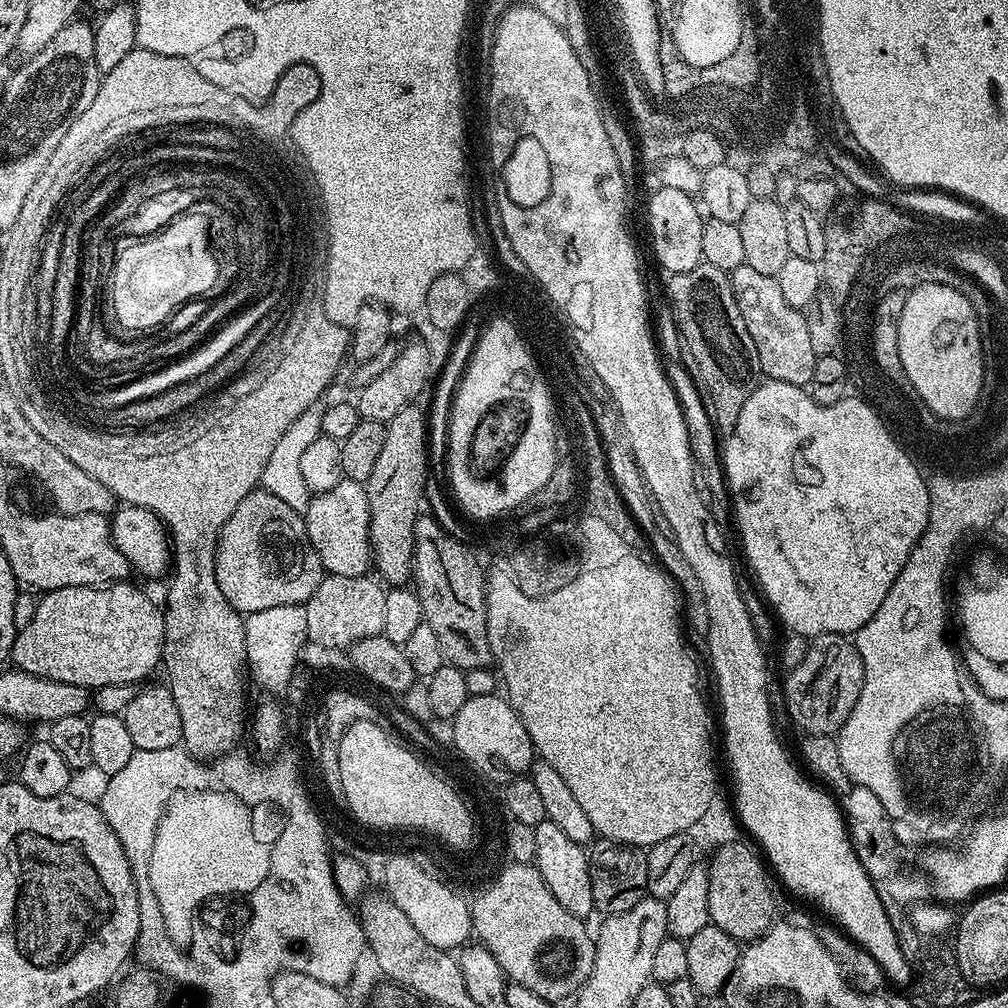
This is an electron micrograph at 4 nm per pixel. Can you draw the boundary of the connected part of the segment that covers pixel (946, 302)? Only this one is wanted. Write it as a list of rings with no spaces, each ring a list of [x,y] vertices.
[[[922,284],[914,289],[912,300],[906,300],[904,324],[898,325],[898,354],[906,370],[906,378],[917,392],[918,398],[942,421],[963,421],[971,417],[984,386],[984,352],[980,328],[970,322],[966,302],[948,288],[935,288]]]

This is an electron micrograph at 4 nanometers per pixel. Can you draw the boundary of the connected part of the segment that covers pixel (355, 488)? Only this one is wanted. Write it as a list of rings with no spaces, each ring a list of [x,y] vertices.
[[[340,480],[332,490],[315,493],[302,513],[308,541],[314,546],[327,575],[363,576],[373,563],[370,506],[367,490],[359,480]]]

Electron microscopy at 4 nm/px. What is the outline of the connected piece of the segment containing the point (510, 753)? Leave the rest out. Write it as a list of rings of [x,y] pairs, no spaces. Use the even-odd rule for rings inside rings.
[[[500,694],[469,696],[468,701],[462,706],[462,710],[458,710],[456,744],[460,748],[464,748],[473,769],[477,768],[488,780],[497,780],[497,785],[500,786],[507,784],[510,780],[523,777],[534,763],[534,749],[530,742],[530,734],[526,734],[526,726],[522,726],[522,718],[518,718],[512,705]]]

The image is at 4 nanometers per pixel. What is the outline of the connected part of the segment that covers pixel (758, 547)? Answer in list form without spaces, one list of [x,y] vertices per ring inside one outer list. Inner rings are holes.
[[[765,379],[757,383],[756,388],[746,398],[738,422],[734,430],[727,433],[722,444],[722,467],[724,479],[730,489],[730,504],[736,507],[736,520],[740,523],[740,540],[744,543],[744,556],[760,583],[763,599],[770,605],[775,619],[784,623],[789,633],[796,633],[807,638],[815,638],[824,632],[839,632],[854,634],[882,606],[886,594],[890,594],[890,586],[894,586],[894,578],[906,566],[910,554],[914,550],[914,534],[918,534],[922,527],[922,518],[928,516],[927,499],[922,498],[920,476],[914,475],[914,470],[906,466],[903,458],[898,458],[896,444],[888,444],[888,436],[880,436],[880,423],[874,420],[872,412],[864,409],[864,404],[846,404],[843,400],[833,404],[819,404],[799,384],[778,382]]]

